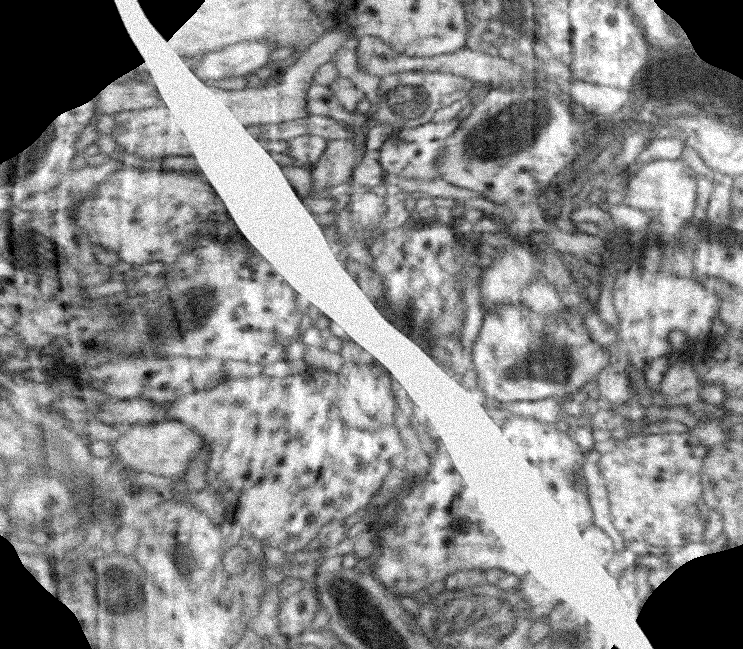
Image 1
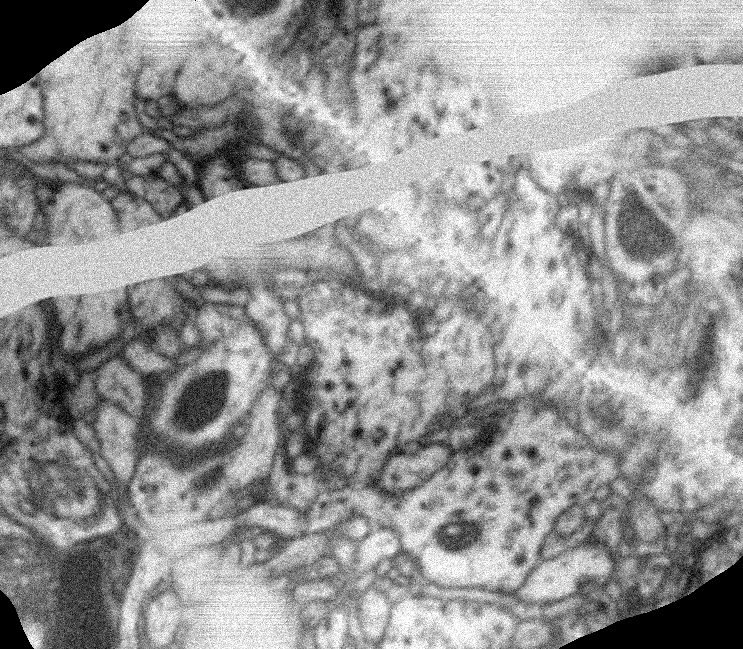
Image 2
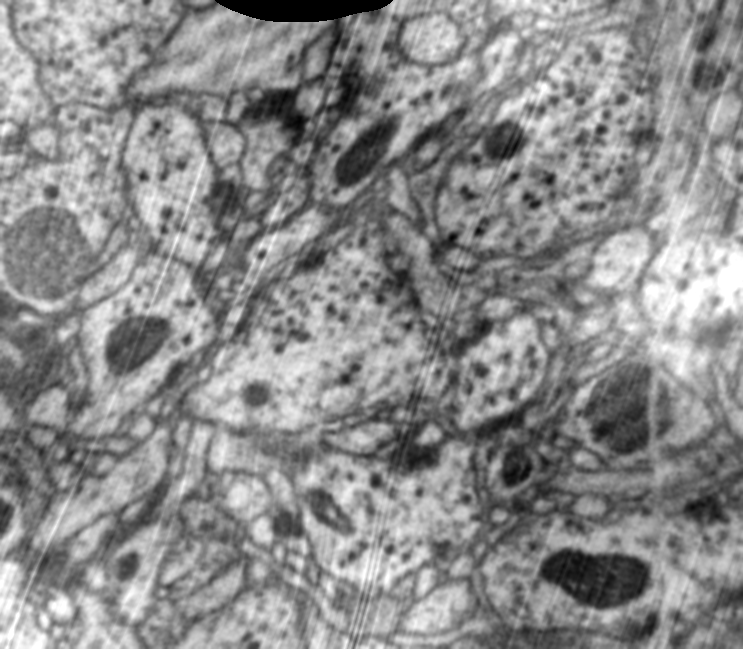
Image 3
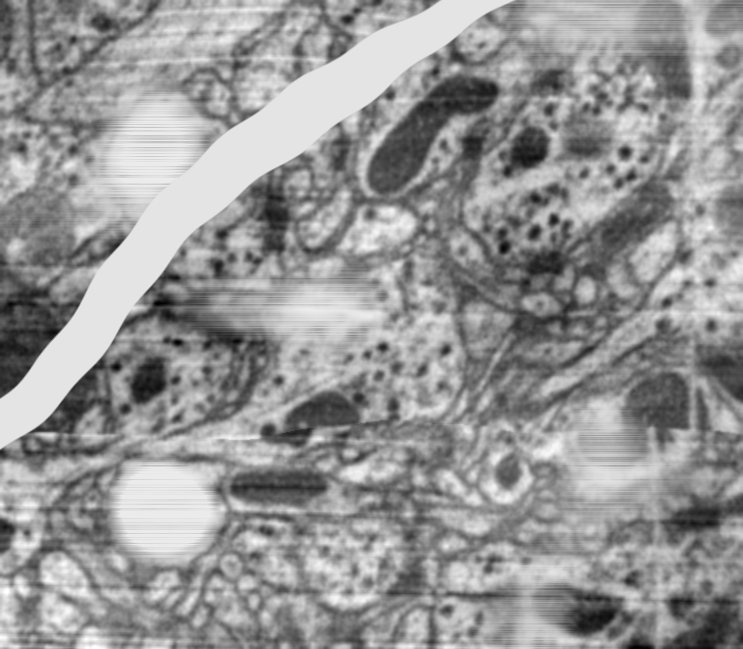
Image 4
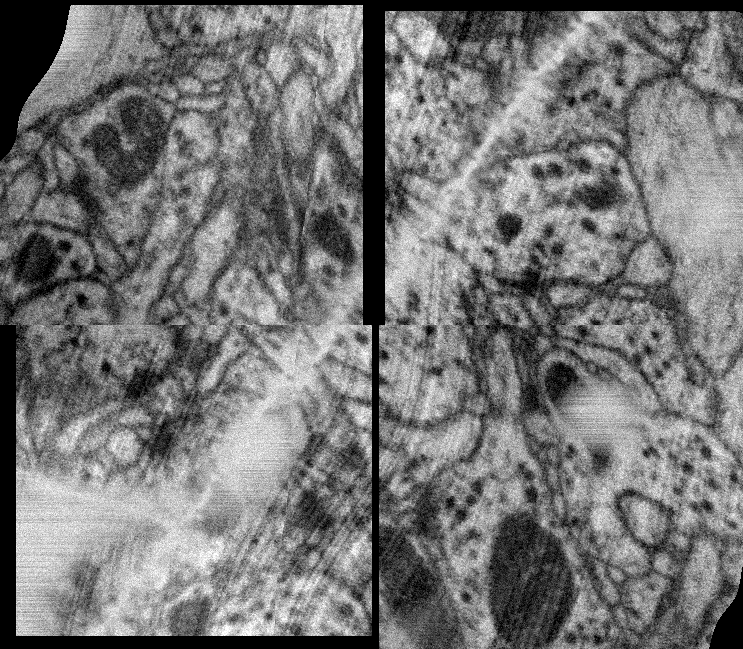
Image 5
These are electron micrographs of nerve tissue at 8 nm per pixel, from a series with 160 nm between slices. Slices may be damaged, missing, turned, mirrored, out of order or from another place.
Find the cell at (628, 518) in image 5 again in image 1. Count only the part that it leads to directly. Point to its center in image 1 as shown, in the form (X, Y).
(160, 131)

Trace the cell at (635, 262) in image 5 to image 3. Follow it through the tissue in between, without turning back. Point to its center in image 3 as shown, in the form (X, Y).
(224, 143)

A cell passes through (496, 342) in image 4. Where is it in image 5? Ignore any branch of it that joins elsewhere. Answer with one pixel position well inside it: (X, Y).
(347, 381)

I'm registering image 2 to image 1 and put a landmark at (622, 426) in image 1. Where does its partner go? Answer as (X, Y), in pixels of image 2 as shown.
(384, 601)

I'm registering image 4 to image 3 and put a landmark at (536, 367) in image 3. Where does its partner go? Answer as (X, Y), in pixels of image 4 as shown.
(573, 376)

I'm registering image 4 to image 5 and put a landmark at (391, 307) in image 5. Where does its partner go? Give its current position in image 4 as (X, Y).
(354, 347)

